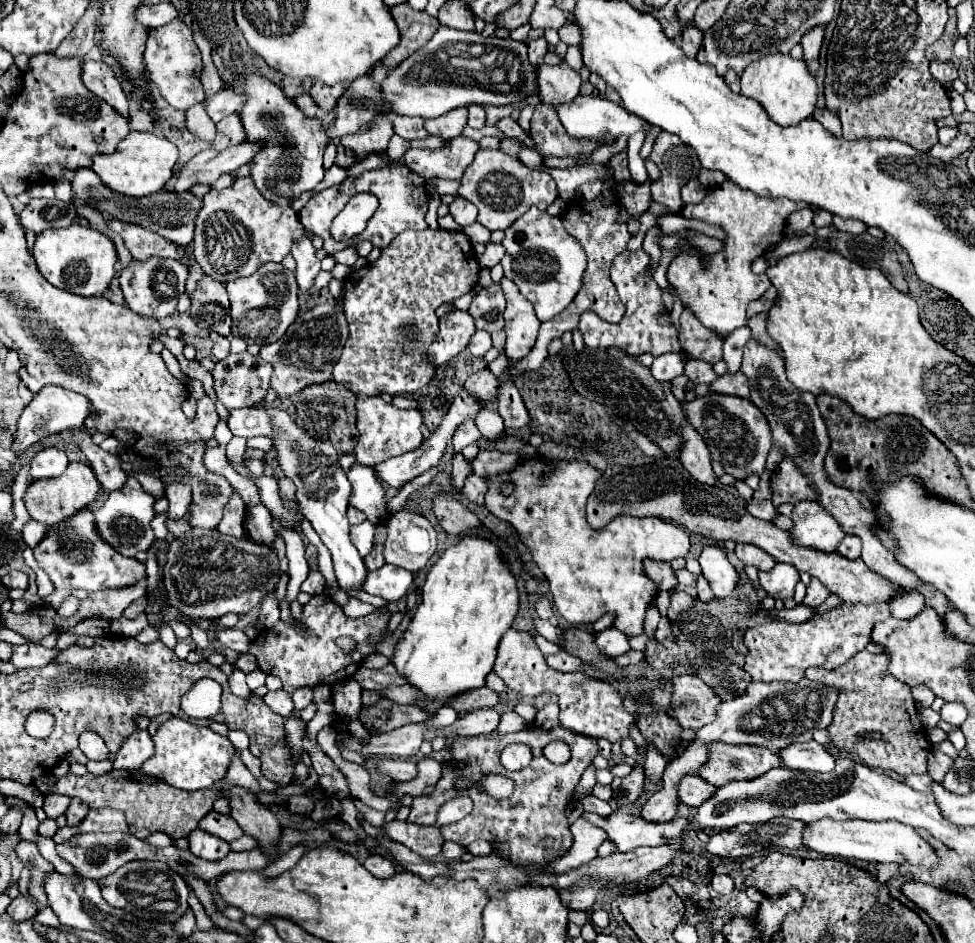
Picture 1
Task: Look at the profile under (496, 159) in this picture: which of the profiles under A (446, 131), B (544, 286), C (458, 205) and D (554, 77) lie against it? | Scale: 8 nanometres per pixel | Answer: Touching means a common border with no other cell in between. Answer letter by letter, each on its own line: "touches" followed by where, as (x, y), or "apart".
A: apart
B: touches (524, 213)
C: touches (471, 203)
D: apart

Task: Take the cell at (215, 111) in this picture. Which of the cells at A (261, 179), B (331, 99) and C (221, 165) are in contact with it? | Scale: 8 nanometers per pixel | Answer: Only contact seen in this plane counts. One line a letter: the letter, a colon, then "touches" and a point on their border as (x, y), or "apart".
A: touches (236, 95)
B: apart
C: apart

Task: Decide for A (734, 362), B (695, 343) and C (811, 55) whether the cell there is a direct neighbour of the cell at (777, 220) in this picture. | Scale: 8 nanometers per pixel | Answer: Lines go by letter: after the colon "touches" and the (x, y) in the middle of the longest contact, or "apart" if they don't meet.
A: touches (735, 330)
B: touches (704, 325)
C: apart

